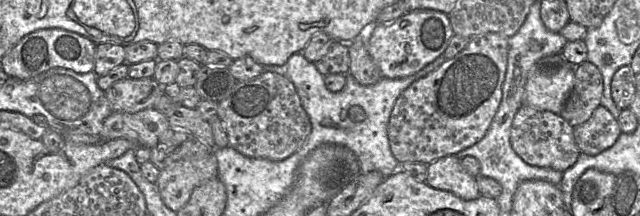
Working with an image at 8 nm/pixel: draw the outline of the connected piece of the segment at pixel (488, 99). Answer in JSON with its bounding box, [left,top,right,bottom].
[388,33,508,165]

